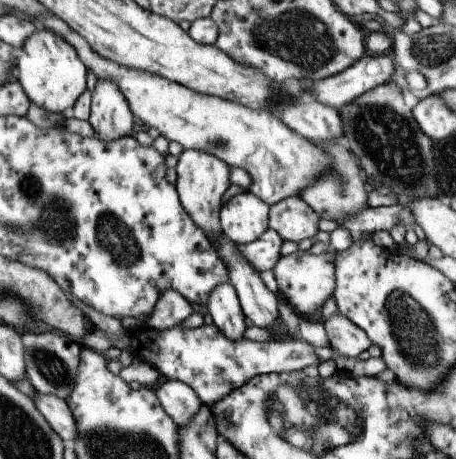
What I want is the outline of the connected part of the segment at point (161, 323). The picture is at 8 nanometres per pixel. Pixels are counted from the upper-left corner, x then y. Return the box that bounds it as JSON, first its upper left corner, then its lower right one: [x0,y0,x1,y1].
[145,289,192,331]

